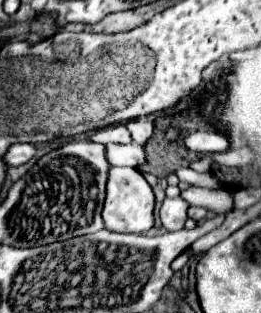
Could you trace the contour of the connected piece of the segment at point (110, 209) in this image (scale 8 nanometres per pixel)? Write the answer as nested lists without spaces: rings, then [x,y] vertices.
[[[110,167],[106,183],[106,201],[104,201],[104,223],[106,229],[118,233],[144,233],[152,229],[154,223],[154,193],[144,175],[132,167]]]

